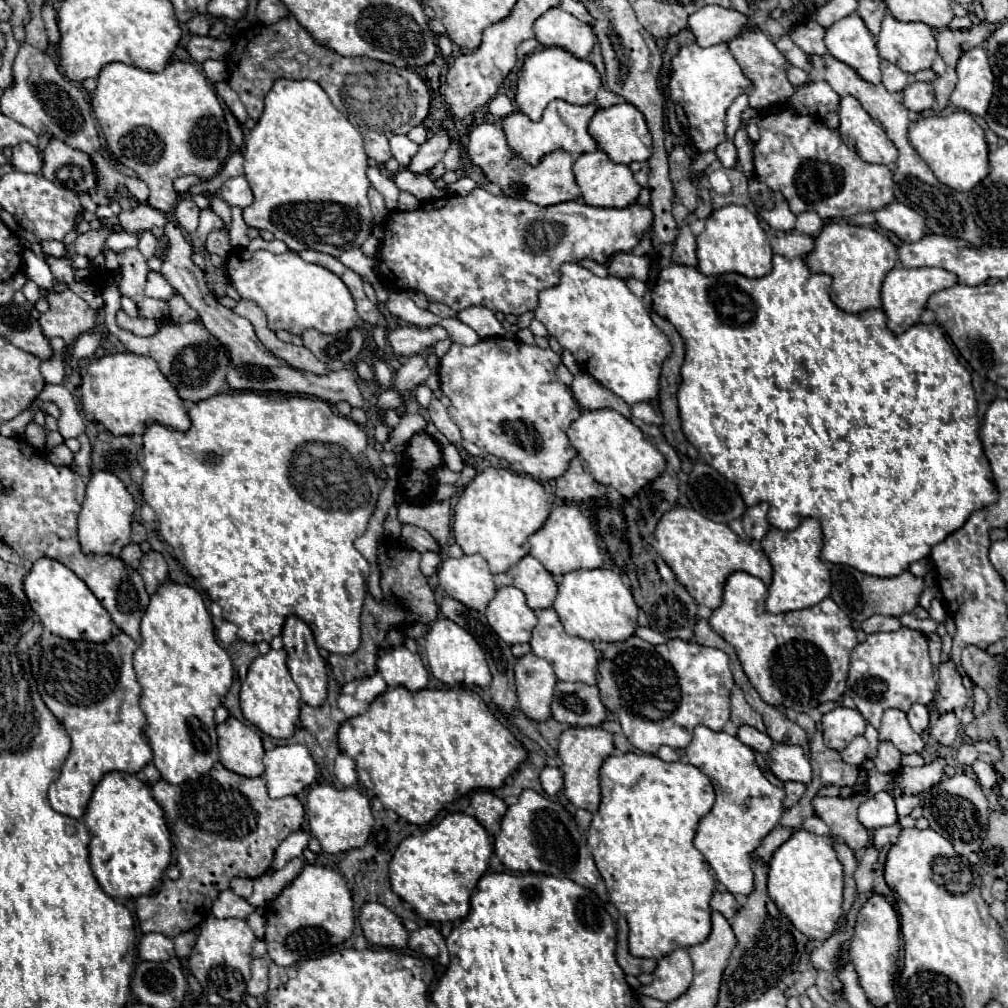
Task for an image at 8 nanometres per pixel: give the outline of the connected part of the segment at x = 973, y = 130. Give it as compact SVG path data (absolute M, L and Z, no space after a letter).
M967 111L919 119L909 129L909 141L921 155L921 159L929 165L929 169L935 173L935 177L955 191L971 191L989 173L987 141L983 129Z

